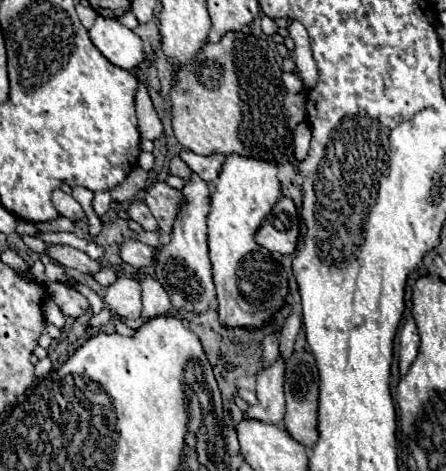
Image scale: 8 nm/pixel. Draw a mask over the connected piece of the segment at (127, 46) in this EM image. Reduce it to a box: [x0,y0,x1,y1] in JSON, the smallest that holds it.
[89,17,145,69]

